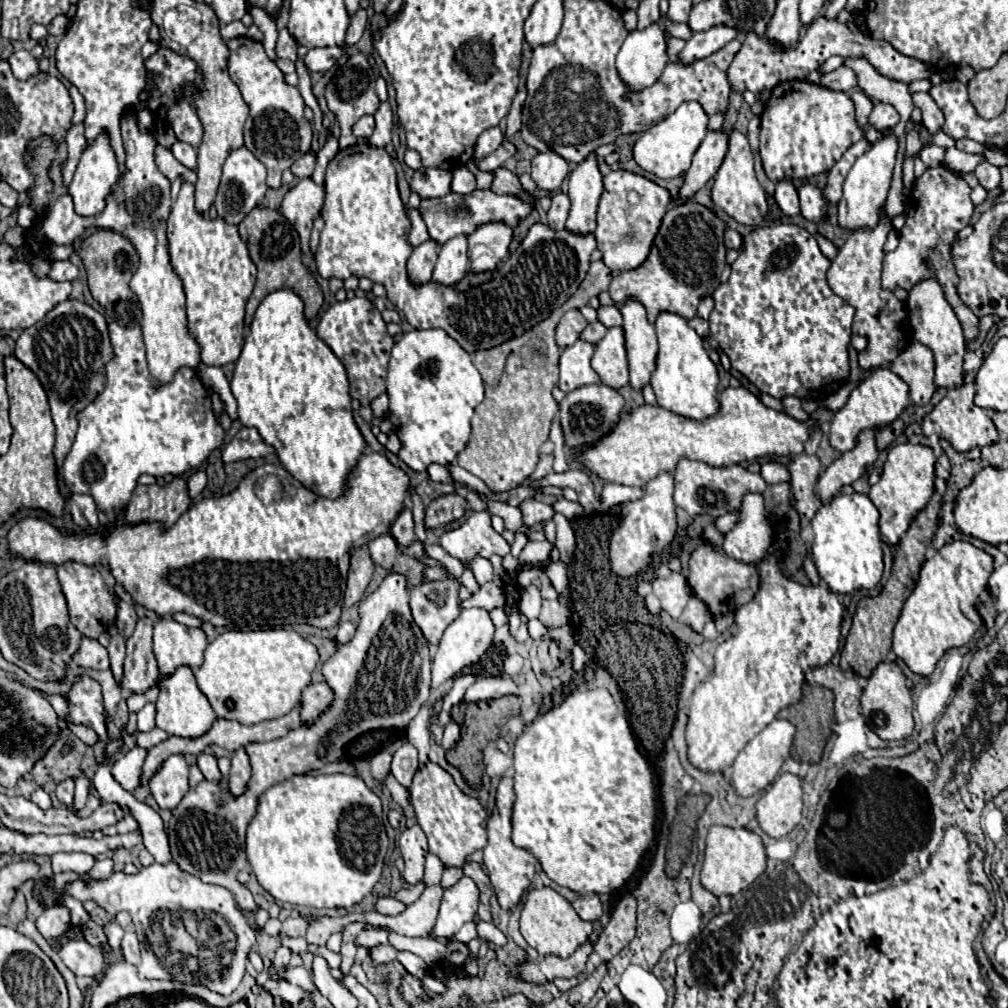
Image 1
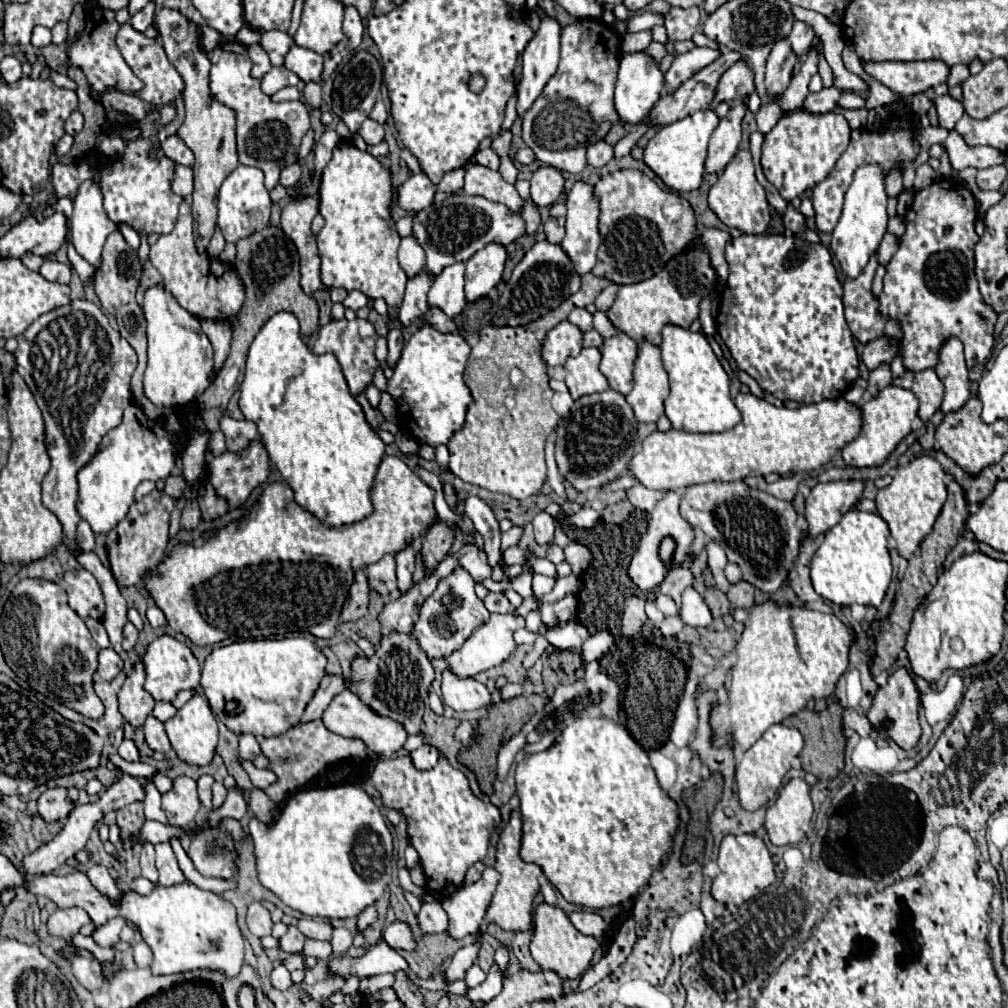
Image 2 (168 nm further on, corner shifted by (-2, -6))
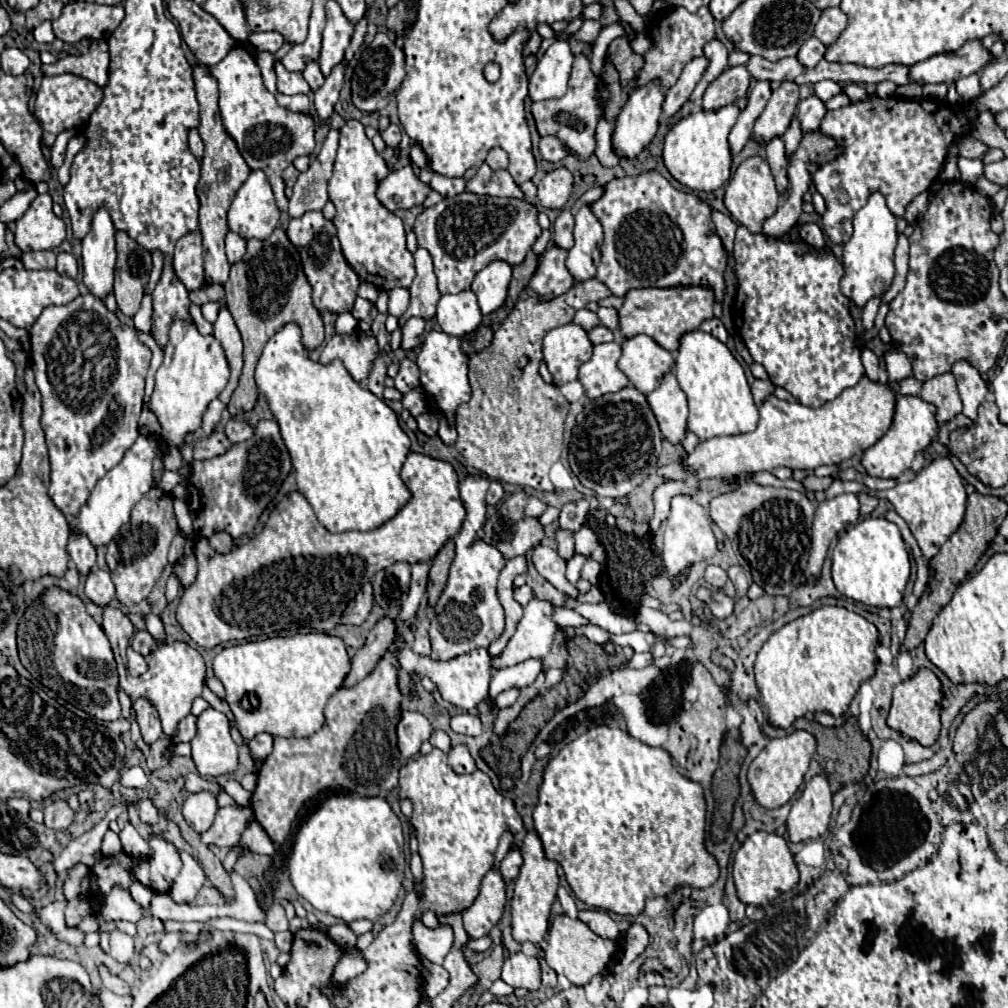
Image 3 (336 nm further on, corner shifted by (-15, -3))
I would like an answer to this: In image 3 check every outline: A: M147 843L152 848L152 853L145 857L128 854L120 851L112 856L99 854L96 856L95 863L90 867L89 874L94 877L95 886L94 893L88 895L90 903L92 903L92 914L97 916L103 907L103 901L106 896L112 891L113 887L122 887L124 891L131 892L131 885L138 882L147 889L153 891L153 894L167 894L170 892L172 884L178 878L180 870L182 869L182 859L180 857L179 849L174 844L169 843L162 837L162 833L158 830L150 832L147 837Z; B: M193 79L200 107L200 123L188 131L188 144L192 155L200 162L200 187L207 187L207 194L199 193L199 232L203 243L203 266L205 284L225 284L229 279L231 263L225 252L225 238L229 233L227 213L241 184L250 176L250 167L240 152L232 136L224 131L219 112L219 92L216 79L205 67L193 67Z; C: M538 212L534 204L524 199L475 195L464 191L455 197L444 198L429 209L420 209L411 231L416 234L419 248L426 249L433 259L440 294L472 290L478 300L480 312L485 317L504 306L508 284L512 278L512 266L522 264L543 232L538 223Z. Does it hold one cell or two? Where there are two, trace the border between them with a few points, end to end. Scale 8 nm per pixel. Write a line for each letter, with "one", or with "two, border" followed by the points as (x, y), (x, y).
A: one
B: two, border (197, 128), (203, 145), (201, 160)
C: two, border (511, 266), (504, 260), (492, 260), (472, 280), (471, 289)

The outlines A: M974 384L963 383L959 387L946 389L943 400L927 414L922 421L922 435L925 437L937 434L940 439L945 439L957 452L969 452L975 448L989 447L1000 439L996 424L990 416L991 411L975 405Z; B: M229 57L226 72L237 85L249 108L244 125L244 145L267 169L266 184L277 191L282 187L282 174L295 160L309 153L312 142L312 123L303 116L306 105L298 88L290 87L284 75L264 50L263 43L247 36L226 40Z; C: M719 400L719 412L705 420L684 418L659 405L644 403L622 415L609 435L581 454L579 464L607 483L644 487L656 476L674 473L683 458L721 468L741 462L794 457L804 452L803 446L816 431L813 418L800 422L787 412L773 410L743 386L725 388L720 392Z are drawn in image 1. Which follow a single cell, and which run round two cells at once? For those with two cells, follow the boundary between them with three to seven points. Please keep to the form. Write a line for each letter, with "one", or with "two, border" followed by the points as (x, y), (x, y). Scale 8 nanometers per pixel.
A: one
B: one
C: one

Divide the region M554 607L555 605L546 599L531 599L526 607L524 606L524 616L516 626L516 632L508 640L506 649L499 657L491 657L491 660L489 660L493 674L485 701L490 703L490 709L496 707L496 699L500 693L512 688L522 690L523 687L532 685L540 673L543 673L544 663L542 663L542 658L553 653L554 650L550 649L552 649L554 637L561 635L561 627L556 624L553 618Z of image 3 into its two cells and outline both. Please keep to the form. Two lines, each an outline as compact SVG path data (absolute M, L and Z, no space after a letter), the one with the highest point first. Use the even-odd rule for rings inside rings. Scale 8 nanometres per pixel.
M533 598L524 606L524 616L516 626L516 632L508 640L499 657L491 657L492 670L500 670L523 663L527 659L543 658L554 650L554 637L561 635L561 627L553 618L553 605L546 599Z
M542 658L527 659L527 661L511 667L493 670L488 696L485 700L490 703L490 709L496 707L496 699L503 691L509 691L512 688L522 690L523 687L532 685L544 671L542 662Z

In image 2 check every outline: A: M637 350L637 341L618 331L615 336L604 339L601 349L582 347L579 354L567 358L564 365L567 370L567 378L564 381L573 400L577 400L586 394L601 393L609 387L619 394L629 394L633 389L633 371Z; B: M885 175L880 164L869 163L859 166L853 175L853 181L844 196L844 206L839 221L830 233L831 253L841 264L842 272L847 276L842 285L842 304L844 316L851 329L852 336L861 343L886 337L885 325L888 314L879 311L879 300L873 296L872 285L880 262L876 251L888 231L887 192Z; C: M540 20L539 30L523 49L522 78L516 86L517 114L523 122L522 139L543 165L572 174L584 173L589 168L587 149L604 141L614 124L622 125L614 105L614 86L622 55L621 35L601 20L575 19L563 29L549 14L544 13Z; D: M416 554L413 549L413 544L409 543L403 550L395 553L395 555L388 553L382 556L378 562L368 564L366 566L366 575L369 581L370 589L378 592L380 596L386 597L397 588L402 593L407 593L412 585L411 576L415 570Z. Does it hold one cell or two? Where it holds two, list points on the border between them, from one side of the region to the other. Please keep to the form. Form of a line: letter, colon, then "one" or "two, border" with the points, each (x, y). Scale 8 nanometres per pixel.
A: two, border (600, 349), (599, 370), (609, 386)
B: two, border (875, 253), (868, 258), (868, 262), (854, 277), (847, 277)
C: two, border (561, 28), (559, 34), (559, 58), (556, 70), (548, 78), (541, 92), (522, 117)
D: two, border (395, 555), (395, 574), (398, 587)

